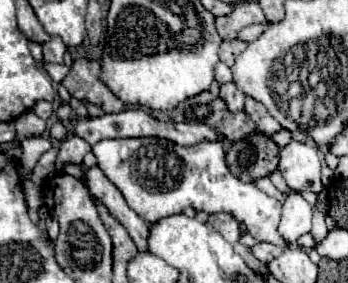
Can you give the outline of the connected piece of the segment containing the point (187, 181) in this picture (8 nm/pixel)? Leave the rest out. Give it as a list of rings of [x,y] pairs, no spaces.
[[[122,138],[100,140],[92,146],[100,170],[122,192],[128,206],[148,224],[158,218],[194,208],[196,212],[216,214],[228,212],[238,224],[246,226],[246,234],[258,242],[280,248],[288,244],[278,234],[282,202],[262,192],[256,182],[242,182],[230,174],[226,166],[226,142],[204,140],[192,146],[178,146],[162,138]]]

